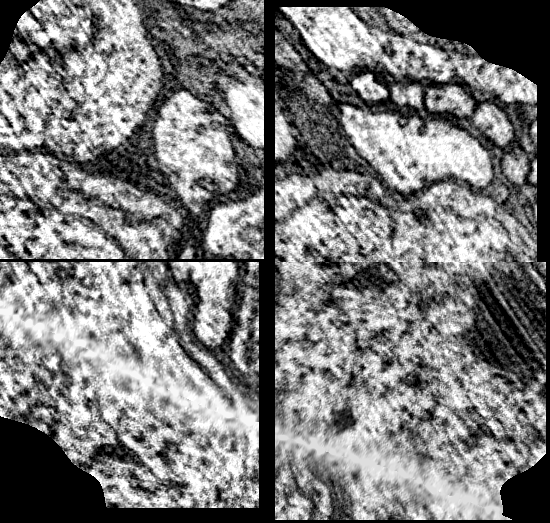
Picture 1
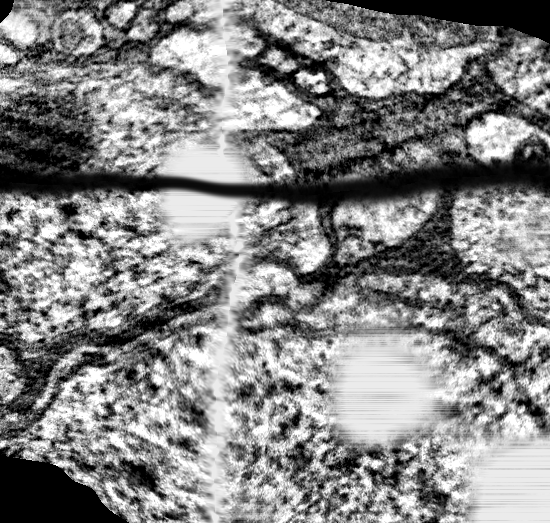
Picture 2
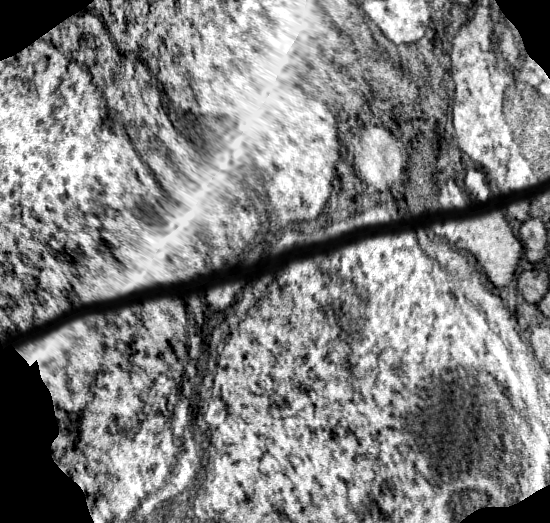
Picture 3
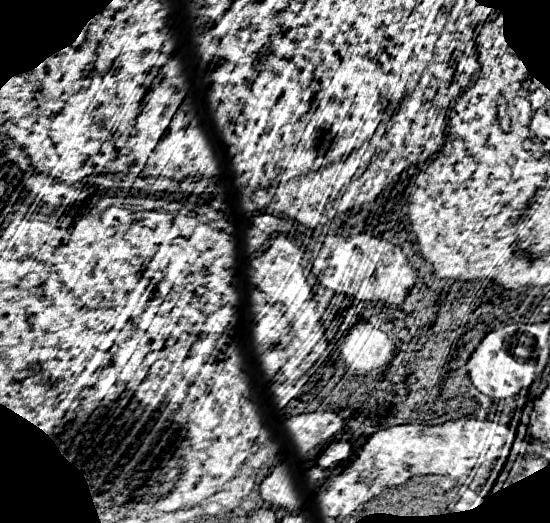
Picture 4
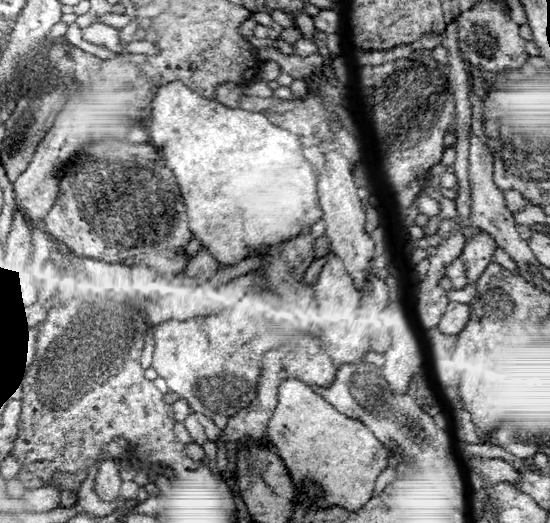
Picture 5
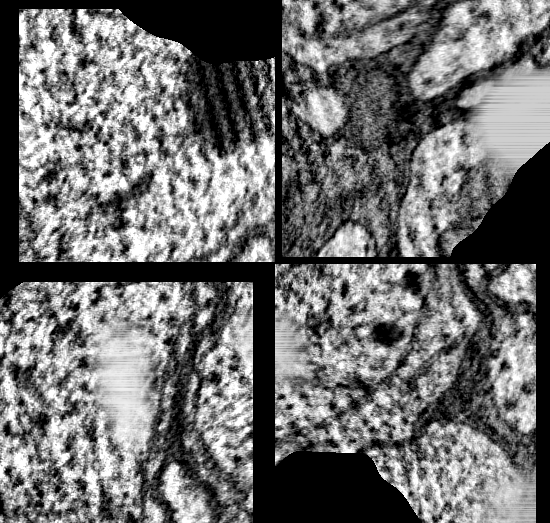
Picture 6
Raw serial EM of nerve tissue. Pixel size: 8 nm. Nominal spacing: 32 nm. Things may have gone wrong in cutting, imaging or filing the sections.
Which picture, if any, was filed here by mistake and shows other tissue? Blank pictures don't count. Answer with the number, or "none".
5

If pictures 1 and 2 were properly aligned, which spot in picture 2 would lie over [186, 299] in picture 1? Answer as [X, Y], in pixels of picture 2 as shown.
[269, 307]

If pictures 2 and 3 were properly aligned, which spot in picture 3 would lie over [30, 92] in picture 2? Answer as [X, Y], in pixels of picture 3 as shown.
[522, 416]

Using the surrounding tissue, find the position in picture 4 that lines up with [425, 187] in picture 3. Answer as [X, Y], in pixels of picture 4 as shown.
[339, 397]

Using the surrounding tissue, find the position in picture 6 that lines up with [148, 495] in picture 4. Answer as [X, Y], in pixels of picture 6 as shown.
[263, 124]

